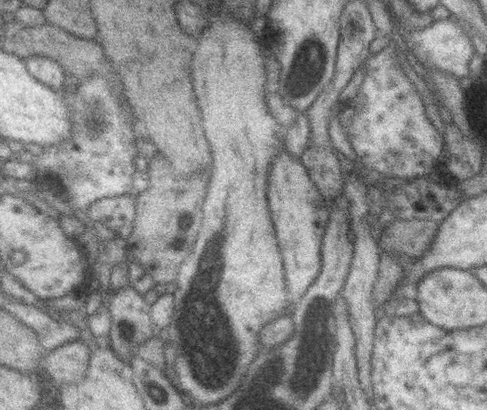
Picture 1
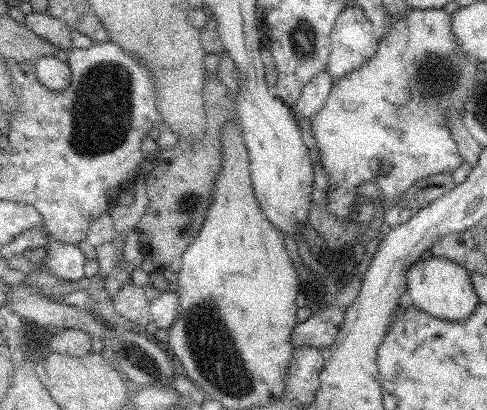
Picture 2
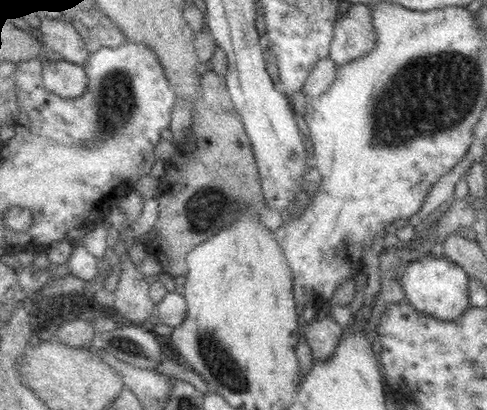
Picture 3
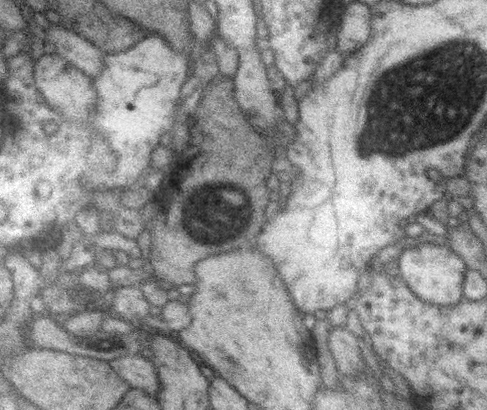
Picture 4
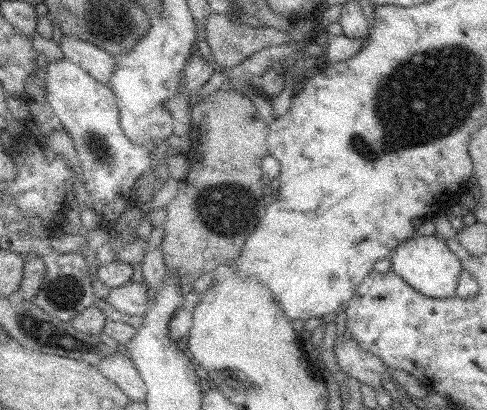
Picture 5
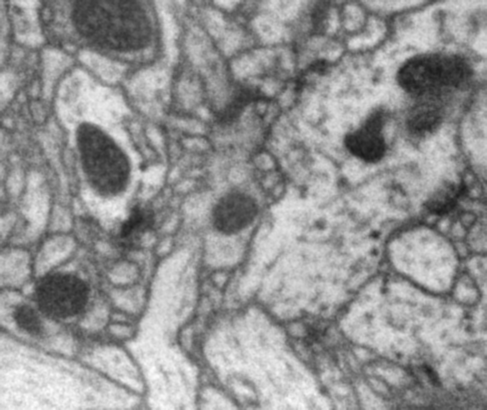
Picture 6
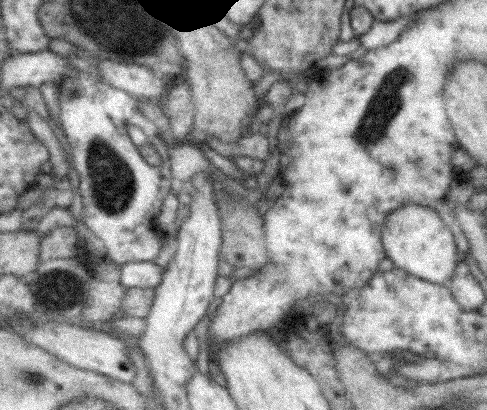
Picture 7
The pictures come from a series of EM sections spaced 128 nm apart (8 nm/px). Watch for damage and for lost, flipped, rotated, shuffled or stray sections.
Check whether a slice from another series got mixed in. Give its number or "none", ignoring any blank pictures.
none

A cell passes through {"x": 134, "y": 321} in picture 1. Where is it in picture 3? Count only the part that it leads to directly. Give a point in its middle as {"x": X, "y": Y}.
{"x": 135, "y": 305}

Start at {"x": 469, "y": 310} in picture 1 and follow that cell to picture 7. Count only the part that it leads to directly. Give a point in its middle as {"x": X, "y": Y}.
{"x": 414, "y": 237}

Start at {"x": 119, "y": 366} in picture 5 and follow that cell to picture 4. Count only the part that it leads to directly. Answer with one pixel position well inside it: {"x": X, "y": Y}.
{"x": 139, "y": 369}

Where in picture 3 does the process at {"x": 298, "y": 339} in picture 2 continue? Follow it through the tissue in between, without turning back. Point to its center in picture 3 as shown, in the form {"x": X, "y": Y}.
{"x": 324, "y": 333}

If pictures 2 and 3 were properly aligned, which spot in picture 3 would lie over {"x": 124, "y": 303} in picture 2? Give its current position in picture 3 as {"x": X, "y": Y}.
{"x": 127, "y": 300}

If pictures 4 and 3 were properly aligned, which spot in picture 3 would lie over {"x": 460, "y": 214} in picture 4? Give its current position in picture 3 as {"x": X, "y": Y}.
{"x": 467, "y": 215}

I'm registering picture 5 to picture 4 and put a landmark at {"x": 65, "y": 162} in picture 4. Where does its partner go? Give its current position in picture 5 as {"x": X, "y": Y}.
{"x": 74, "y": 161}

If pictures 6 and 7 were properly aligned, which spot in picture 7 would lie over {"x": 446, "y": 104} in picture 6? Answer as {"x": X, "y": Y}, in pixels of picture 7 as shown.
{"x": 442, "y": 99}

